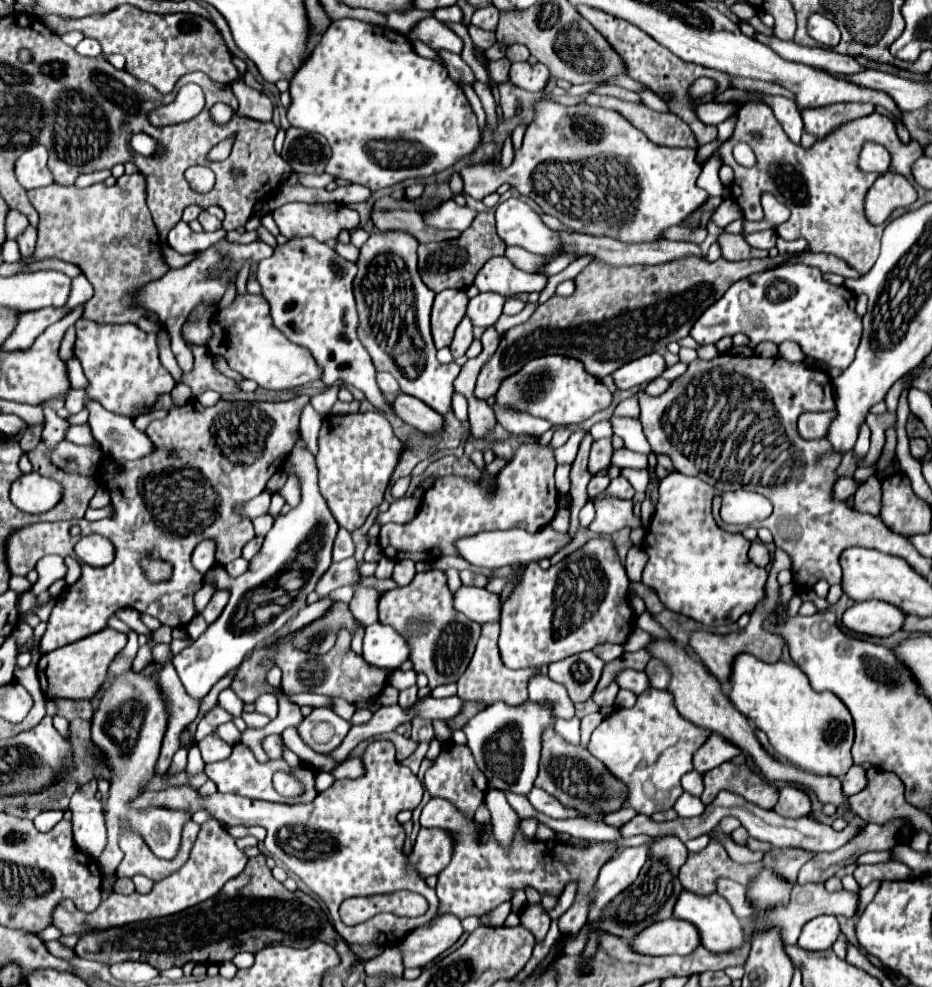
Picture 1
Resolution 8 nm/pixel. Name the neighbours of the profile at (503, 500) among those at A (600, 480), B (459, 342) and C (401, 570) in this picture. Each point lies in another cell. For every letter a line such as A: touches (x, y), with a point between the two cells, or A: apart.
A: apart
B: apart
C: touches (406, 558)

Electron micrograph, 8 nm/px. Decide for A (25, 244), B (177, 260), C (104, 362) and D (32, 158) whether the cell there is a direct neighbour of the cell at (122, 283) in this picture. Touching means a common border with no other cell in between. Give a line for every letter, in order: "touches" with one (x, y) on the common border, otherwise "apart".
A: touches (34, 245)
B: touches (164, 259)
C: touches (131, 323)
D: touches (41, 186)

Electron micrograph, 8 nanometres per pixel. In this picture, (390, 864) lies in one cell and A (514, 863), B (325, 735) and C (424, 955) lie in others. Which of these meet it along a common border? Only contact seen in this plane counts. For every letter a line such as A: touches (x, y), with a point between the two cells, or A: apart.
A: touches (438, 901)
B: apart
C: touches (408, 934)

